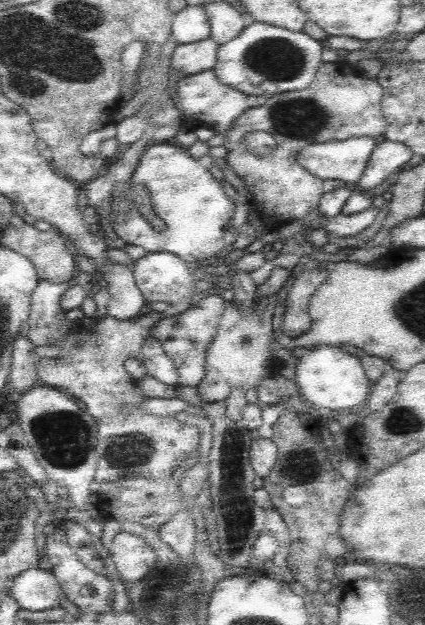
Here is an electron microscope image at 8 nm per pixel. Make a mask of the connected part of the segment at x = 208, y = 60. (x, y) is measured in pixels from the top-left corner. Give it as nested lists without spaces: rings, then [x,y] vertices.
[[[211,37],[191,44],[177,45],[171,54],[171,67],[178,72],[205,72],[213,69],[217,46]]]

